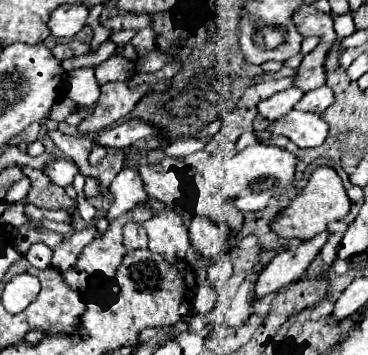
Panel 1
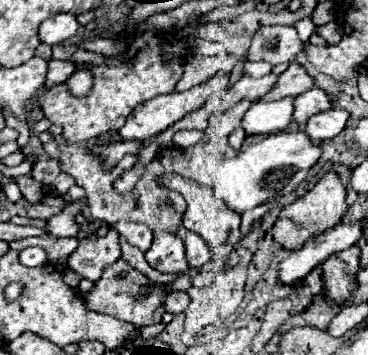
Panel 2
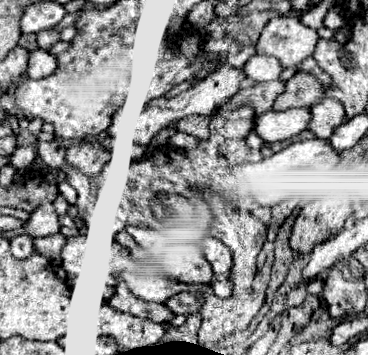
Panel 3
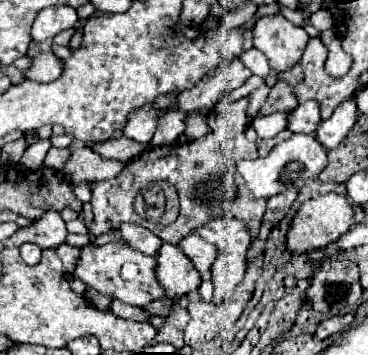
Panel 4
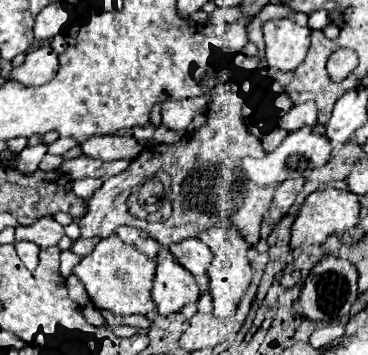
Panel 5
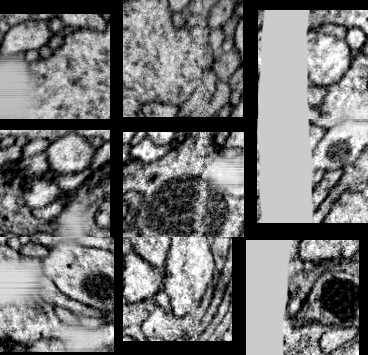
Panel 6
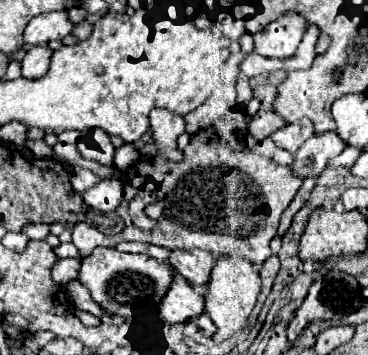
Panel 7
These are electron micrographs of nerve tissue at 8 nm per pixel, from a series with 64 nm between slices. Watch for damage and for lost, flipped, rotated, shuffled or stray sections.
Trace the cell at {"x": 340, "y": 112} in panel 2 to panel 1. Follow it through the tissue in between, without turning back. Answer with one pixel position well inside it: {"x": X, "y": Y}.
{"x": 305, "y": 130}

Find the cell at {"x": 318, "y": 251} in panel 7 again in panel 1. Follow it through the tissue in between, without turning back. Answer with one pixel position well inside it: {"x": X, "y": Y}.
{"x": 325, "y": 199}

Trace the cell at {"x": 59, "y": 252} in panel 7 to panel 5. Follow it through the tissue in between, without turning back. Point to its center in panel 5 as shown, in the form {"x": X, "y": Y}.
{"x": 82, "y": 247}

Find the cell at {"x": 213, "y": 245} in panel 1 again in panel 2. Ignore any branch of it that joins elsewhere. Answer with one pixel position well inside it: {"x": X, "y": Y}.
{"x": 197, "y": 254}

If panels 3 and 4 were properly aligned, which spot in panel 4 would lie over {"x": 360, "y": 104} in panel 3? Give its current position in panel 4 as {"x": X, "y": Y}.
{"x": 340, "y": 101}

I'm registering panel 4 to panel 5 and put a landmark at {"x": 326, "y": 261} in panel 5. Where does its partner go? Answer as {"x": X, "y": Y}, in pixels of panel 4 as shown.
{"x": 326, "y": 267}

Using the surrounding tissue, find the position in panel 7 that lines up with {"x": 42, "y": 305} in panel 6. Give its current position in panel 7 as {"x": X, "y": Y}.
{"x": 67, "y": 301}

